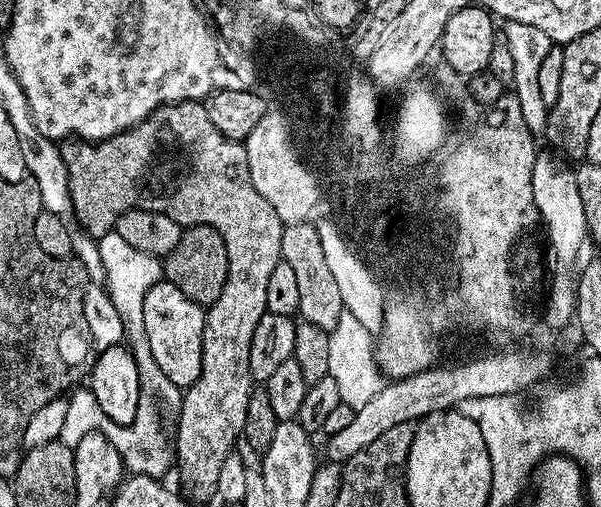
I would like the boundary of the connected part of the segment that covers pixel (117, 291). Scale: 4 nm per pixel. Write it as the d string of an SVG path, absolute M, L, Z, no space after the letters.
M113 231L98 238L97 244L105 274L105 288L112 303L115 304L117 311L123 317L125 337L139 364L142 380L144 382L160 380L161 374L149 351L149 343L145 335L143 304L149 287L156 285L163 277L163 266L151 254L137 251L137 247L129 247L129 243L125 243L125 239L121 239L121 235L117 235Z

